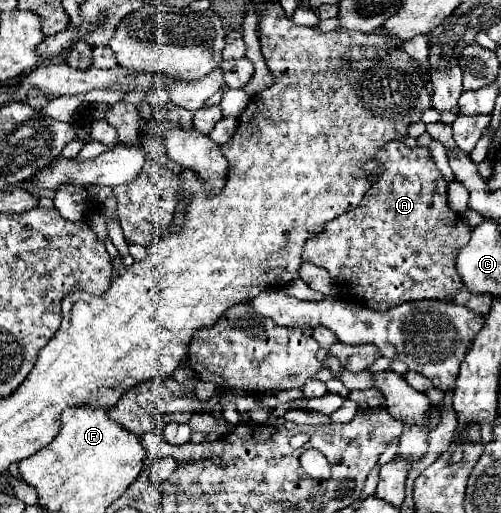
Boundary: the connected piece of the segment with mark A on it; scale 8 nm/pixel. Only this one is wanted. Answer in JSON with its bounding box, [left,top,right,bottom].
[303,142,471,310]

